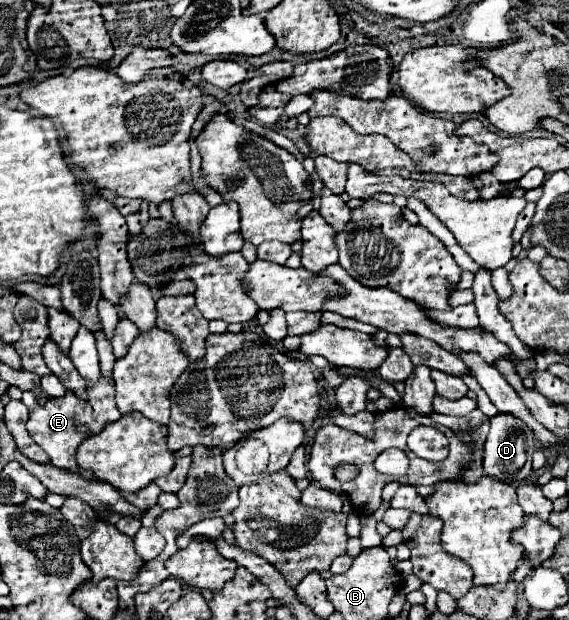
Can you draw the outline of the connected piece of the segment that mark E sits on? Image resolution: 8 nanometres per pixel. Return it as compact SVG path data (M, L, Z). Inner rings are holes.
M101 376L97 384L87 384L87 400L81 400L79 396L73 396L69 390L65 392L65 396L61 398L49 398L43 406L37 404L31 412L29 408L29 422L27 422L27 430L31 434L31 438L47 452L49 460L53 466L57 468L67 468L71 472L77 472L77 474L91 474L91 472L85 472L77 466L75 462L75 450L77 446L91 434L97 434L103 430L103 426L107 422L113 422L113 420L119 420L121 412L115 404L115 388L113 388L113 380L111 378L105 378ZM79 426L87 426L89 432L83 434L79 432Z

